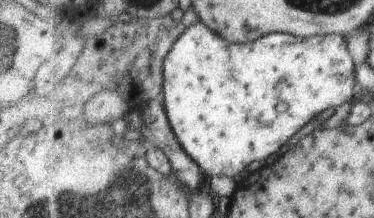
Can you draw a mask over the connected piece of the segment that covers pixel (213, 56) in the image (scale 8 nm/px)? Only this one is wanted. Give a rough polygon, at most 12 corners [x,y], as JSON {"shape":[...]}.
{"shape":[[199,21],[165,107],[205,177],[237,177],[353,103],[342,35],[247,45]]}

